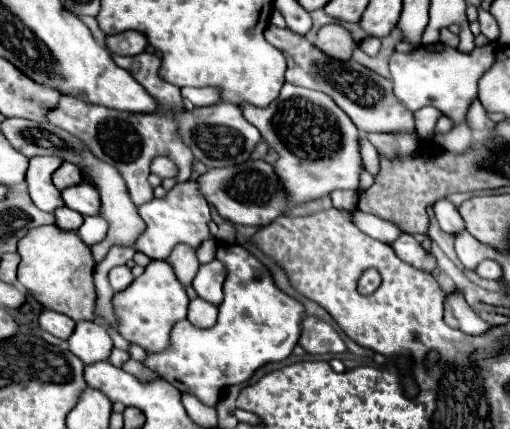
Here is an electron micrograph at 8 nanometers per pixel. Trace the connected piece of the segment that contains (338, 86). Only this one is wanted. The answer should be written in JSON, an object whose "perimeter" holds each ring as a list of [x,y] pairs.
{"perimeter":[[[269,26],[265,30],[269,44],[279,48],[287,58],[285,80],[295,86],[325,92],[335,100],[335,104],[353,120],[361,132],[409,132],[413,126],[413,112],[409,112],[393,94],[393,82],[375,74],[373,70],[361,66],[359,62],[335,60],[313,46],[305,36],[291,32],[289,28]]]}

